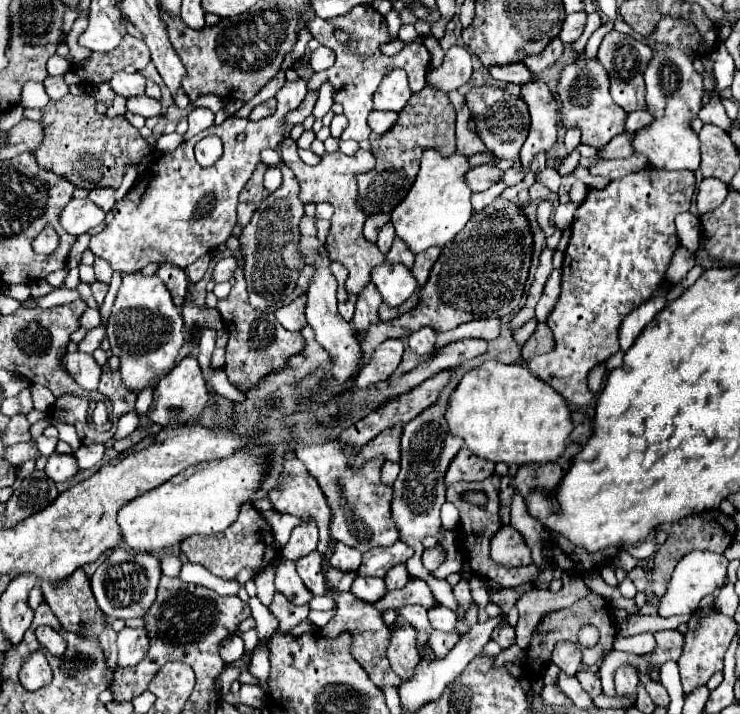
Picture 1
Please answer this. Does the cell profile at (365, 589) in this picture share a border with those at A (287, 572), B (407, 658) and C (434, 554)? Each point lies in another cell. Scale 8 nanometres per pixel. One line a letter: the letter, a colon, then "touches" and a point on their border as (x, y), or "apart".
A: apart
B: apart
C: apart

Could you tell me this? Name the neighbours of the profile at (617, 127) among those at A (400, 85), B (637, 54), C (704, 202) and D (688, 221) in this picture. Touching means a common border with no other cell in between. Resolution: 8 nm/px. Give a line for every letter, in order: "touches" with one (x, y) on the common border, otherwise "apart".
A: apart
B: touches (609, 87)
C: apart
D: apart

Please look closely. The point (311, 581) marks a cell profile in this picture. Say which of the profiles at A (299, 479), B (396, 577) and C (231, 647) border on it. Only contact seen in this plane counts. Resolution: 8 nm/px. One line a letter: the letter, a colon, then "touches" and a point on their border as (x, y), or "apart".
A: touches (320, 561)
B: apart
C: apart

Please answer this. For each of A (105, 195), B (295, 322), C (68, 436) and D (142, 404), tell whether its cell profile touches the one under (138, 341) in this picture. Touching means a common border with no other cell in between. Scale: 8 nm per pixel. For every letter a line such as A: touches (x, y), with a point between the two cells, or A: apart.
A: apart
B: apart
C: apart
D: touches (144, 389)

